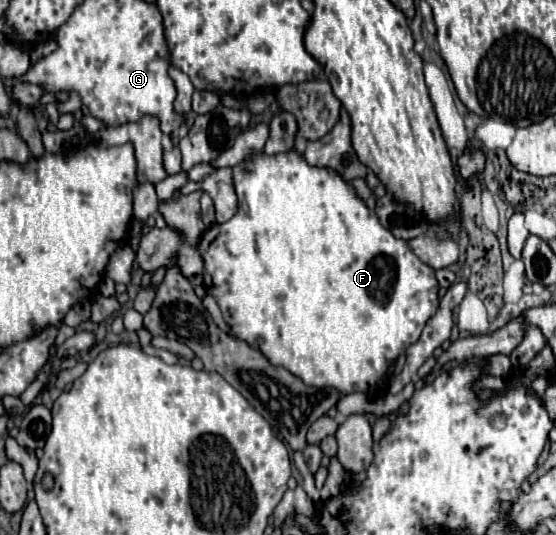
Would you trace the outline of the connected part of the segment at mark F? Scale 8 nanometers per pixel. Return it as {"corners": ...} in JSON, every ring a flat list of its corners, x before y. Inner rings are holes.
{"corners":[[290,149,286,153,278,155,266,155,266,153,254,153,248,161,238,163,232,167,232,187,238,197,238,211,236,215,222,223,208,229,200,239,200,253,204,257,204,287,206,291,218,301,222,315,234,335,242,341,246,341,250,347,260,349,272,365,282,365,296,377,300,377,306,385,314,387,334,387,340,393,348,395,354,391,368,391,376,387,386,371,388,365,406,351,408,345,416,343,424,325,438,309,438,281,434,277,434,269,430,265,418,261,414,251,408,247,408,241,396,239,382,223,378,221,378,215,366,207,366,203,356,195,352,183,342,181,338,173,330,173,330,169,314,169,312,165,306,165,304,157]]}

